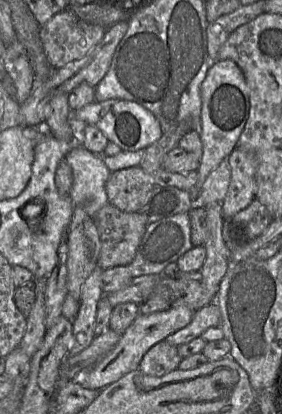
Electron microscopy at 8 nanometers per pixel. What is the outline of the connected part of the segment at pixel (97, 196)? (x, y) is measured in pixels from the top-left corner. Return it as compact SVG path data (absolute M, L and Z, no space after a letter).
M78 144L67 154L65 160L73 175L69 196L75 206L82 207L93 219L108 203L105 186L111 171L99 155Z

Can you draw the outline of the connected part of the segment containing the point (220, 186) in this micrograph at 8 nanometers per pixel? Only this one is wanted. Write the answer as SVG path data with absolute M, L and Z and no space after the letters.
M224 159L206 178L193 197L193 207L206 208L213 203L221 203L230 185L231 171L227 159Z

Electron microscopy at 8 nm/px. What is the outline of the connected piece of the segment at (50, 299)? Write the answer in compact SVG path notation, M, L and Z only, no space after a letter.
M64 241L58 248L59 261L47 279L45 290L45 327L54 325L62 315L62 304L67 290L67 244Z

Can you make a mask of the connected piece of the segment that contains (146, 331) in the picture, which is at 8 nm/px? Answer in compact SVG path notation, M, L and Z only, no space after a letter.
M186 306L172 307L150 314L139 313L133 323L121 334L119 342L109 353L93 367L80 374L80 377L71 380L78 381L90 390L100 391L124 375L138 370L145 353L156 343L165 340L169 335L187 326L191 322L194 313Z

